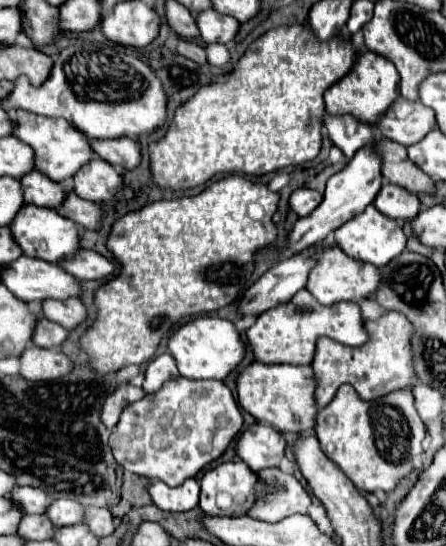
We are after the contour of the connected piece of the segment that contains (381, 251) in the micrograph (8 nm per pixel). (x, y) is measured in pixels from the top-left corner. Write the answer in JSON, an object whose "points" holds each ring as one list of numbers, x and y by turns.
{"points":[[370,204,362,214,348,220,344,226,336,230,336,242,348,256,356,260,370,262,374,266,386,266,392,258,396,258,406,248,406,234,396,220,384,216]]}

